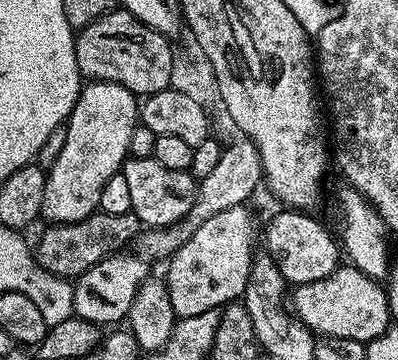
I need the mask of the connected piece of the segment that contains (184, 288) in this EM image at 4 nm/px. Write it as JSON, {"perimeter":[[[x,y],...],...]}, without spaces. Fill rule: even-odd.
{"perimeter":[[[242,205],[210,216],[210,220],[167,259],[166,281],[177,319],[202,316],[202,312],[210,312],[210,308],[243,299],[254,257],[252,245],[256,242],[256,226],[248,209]]]}

